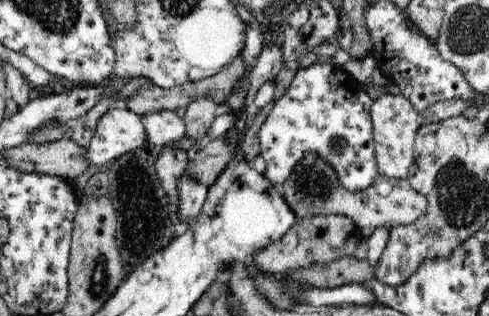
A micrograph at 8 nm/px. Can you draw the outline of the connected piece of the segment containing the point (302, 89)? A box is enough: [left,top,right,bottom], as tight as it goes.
[259,61,383,192]

